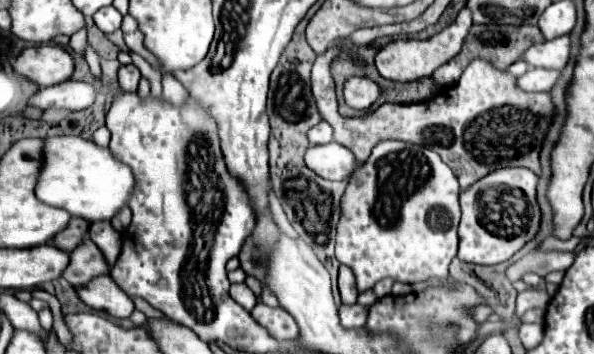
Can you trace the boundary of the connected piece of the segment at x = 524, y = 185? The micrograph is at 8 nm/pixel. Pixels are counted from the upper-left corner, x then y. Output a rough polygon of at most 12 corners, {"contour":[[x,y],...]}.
{"contour":[[537,174],[461,190],[457,258],[501,264],[539,232]]}

